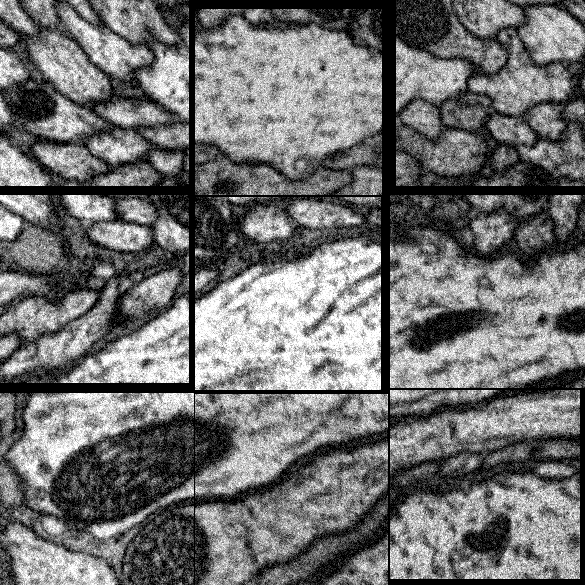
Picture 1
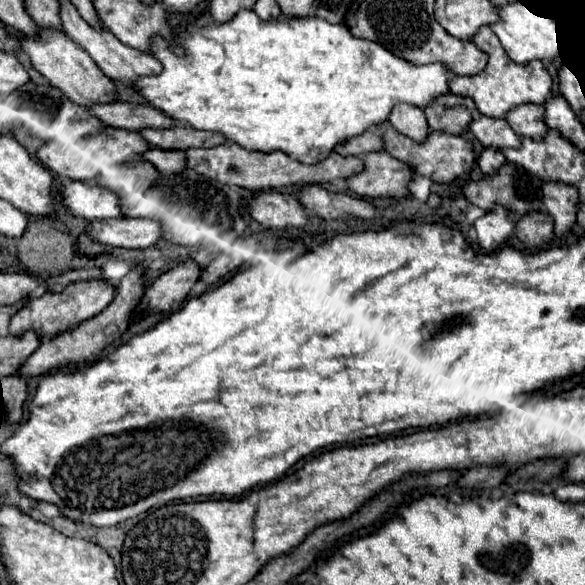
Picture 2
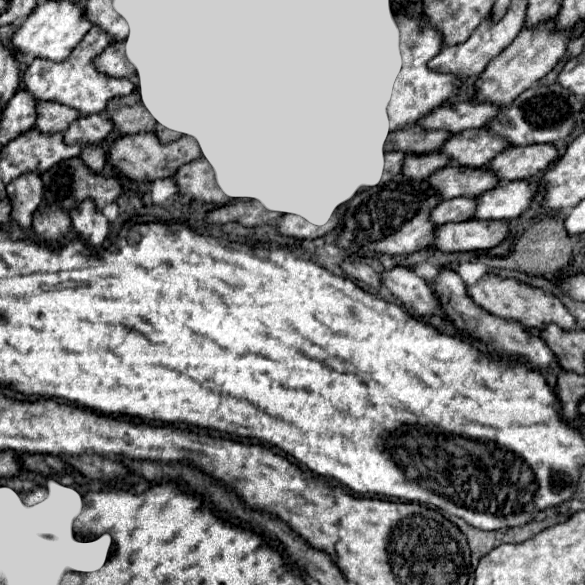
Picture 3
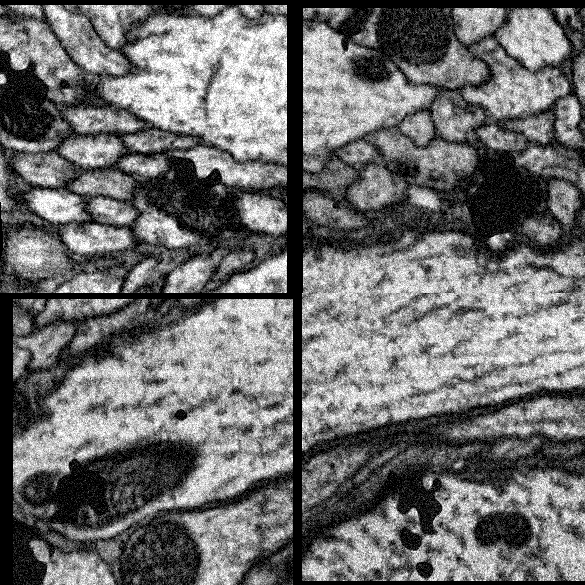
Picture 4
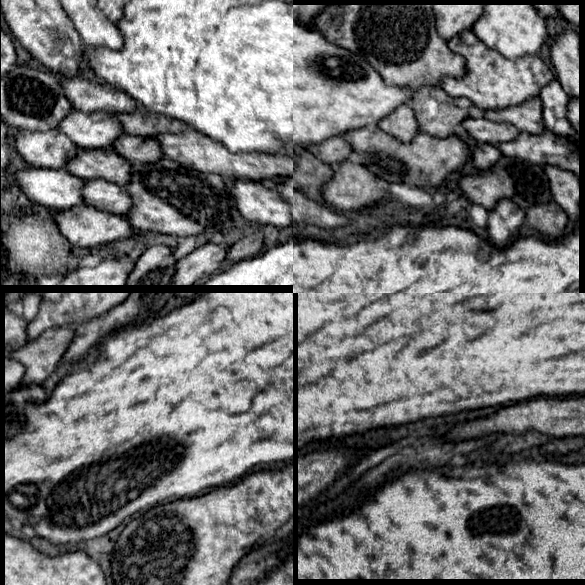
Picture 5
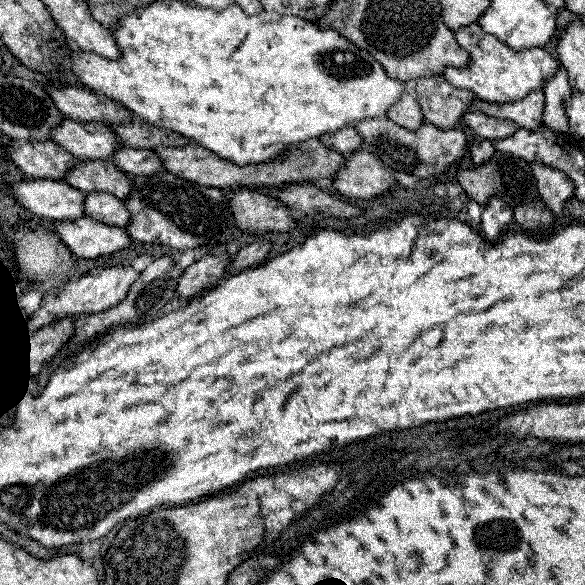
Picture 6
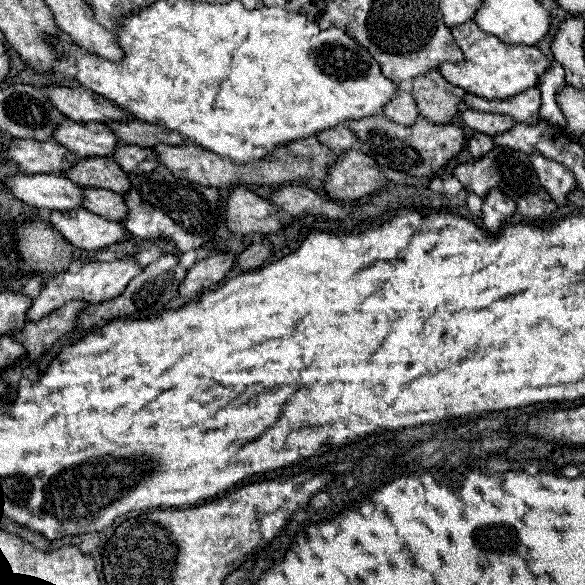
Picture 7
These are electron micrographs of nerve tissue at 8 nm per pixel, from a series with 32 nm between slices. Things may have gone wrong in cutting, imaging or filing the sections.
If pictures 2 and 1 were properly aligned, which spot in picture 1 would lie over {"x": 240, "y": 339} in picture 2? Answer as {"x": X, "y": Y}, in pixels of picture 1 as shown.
{"x": 225, "y": 341}

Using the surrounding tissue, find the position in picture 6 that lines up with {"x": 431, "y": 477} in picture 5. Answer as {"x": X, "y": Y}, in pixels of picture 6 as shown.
{"x": 435, "y": 485}

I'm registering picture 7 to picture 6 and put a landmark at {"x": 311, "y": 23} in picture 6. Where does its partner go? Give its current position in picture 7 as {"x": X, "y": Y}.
{"x": 313, "y": 20}

